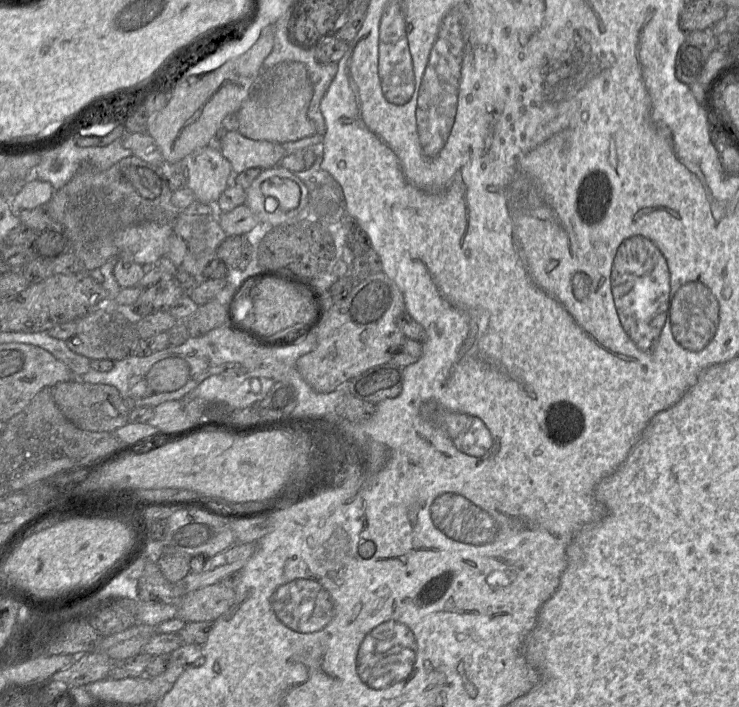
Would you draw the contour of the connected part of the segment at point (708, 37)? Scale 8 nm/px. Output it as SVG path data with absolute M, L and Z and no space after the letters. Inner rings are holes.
M718 23L708 30L685 32L685 41L681 45L676 58L676 77L680 82L691 85L701 76L709 57L718 48L717 38L713 33L713 29L717 25Z

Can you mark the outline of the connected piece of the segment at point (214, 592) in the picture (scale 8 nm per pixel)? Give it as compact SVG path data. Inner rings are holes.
M215 583L190 592L179 599L175 618L180 618L186 623L214 622L228 611L234 601L234 589Z

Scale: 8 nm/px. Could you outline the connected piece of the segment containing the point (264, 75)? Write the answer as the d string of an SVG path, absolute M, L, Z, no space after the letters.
M284 61L271 69L262 69L254 83L252 94L237 110L238 132L253 140L278 143L295 141L314 133L314 124L307 112L313 86L305 65L297 61Z

